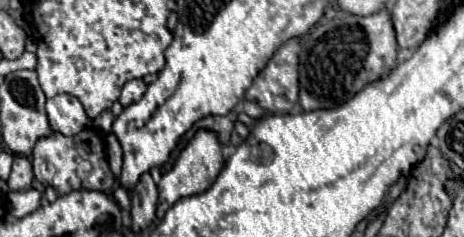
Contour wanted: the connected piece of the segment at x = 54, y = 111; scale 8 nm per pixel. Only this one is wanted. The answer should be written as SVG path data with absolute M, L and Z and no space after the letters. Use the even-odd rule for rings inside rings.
M59 94L55 98L49 98L47 114L53 132L61 132L65 136L75 136L91 124L81 102L71 94Z

